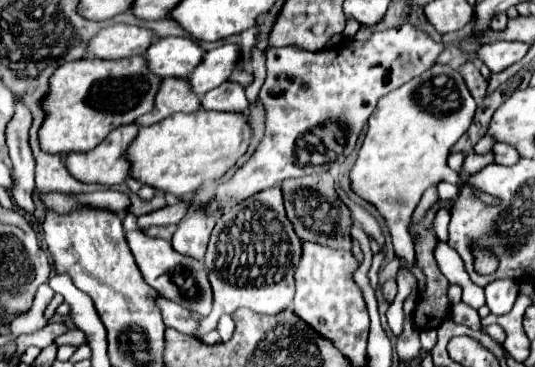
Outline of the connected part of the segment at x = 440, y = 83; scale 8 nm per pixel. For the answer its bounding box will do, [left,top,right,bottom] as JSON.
[350,64,500,336]

